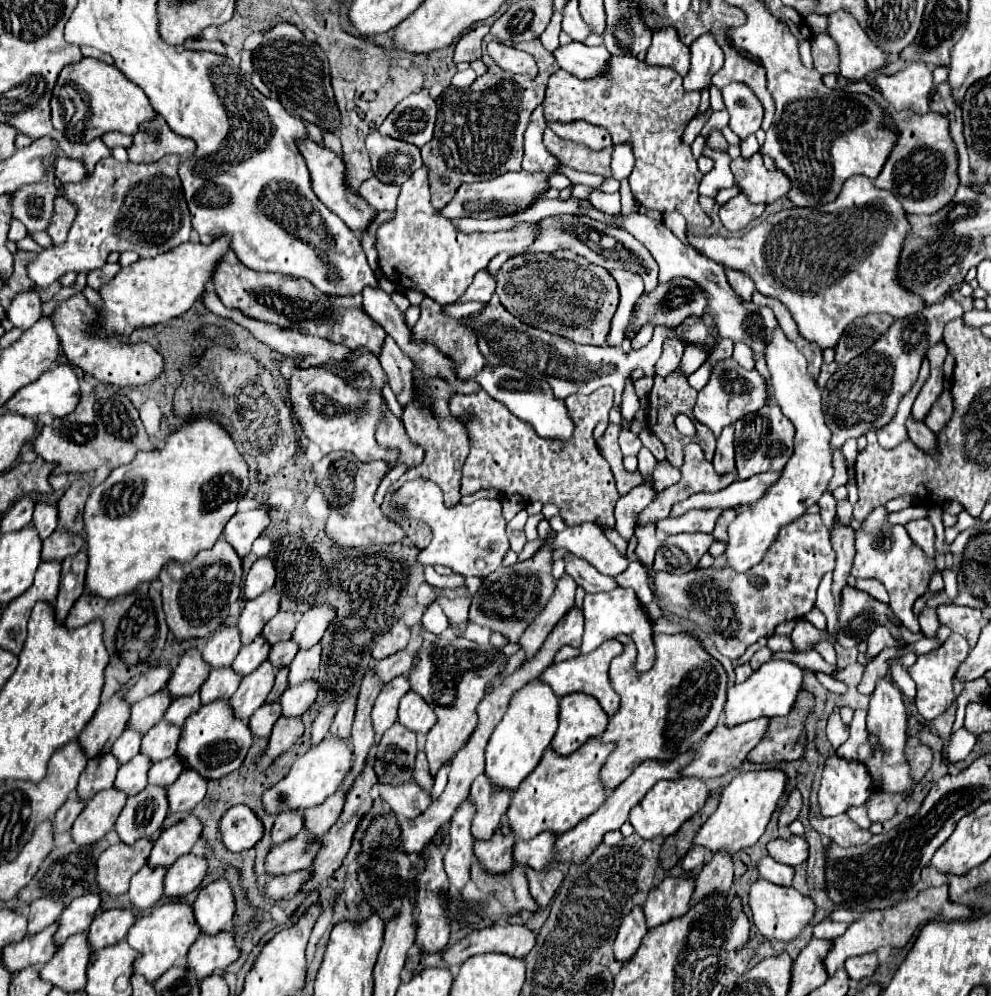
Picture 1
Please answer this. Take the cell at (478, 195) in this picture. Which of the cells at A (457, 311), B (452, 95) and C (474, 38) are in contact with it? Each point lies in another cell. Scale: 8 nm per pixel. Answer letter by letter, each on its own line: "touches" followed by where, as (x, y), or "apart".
A: apart
B: touches (477, 181)
C: apart

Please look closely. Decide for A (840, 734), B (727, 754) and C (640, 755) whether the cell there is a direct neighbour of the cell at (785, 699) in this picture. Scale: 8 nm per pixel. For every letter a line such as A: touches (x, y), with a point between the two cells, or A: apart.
A: apart
B: touches (745, 722)
C: touches (724, 703)

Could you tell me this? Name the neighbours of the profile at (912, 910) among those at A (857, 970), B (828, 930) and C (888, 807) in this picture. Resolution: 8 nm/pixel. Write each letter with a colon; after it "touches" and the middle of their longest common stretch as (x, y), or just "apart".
A: touches (857, 956)
B: touches (843, 932)
C: apart

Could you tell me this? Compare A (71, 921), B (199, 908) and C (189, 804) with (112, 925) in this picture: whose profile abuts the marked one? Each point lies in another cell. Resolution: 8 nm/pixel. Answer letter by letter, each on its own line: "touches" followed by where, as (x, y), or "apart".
A: touches (92, 920)
B: apart
C: apart

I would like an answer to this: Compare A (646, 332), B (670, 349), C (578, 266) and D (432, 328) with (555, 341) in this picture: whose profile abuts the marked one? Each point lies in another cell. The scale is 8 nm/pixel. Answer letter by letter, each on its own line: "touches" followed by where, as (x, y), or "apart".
A: touches (647, 342)
B: touches (661, 351)
C: touches (541, 328)
D: touches (477, 340)

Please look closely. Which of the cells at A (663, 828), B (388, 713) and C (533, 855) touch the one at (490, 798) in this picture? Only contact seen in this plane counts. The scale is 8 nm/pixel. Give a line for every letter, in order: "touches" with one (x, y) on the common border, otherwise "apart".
A: apart
B: apart
C: apart

